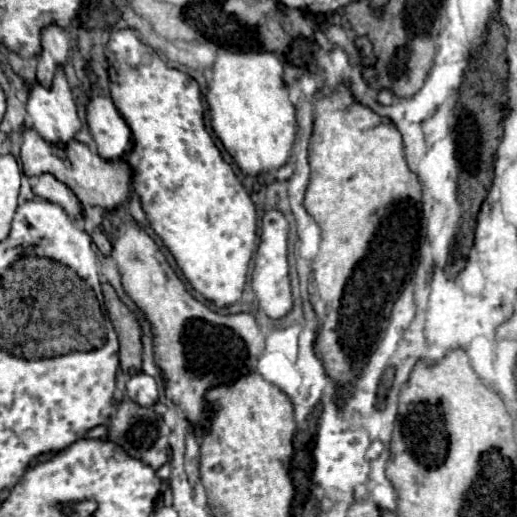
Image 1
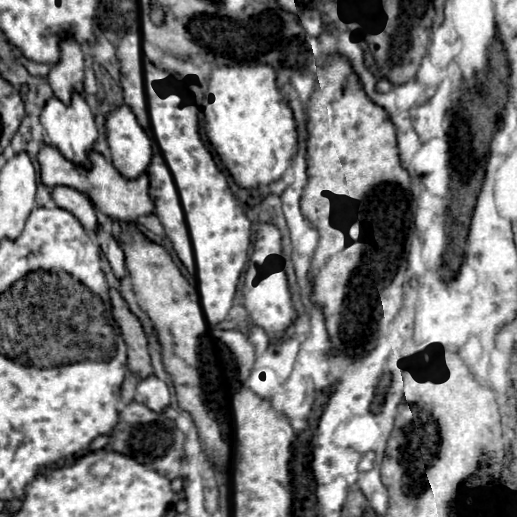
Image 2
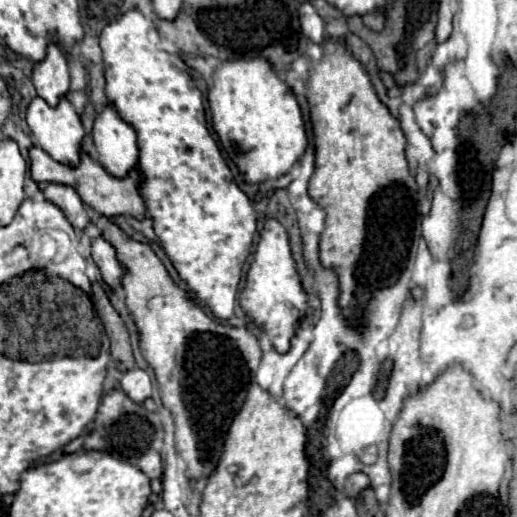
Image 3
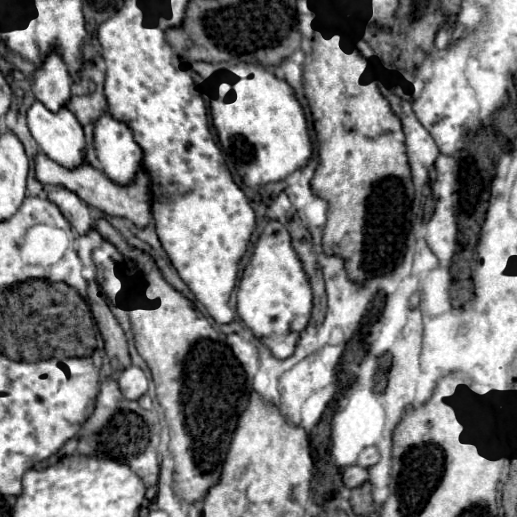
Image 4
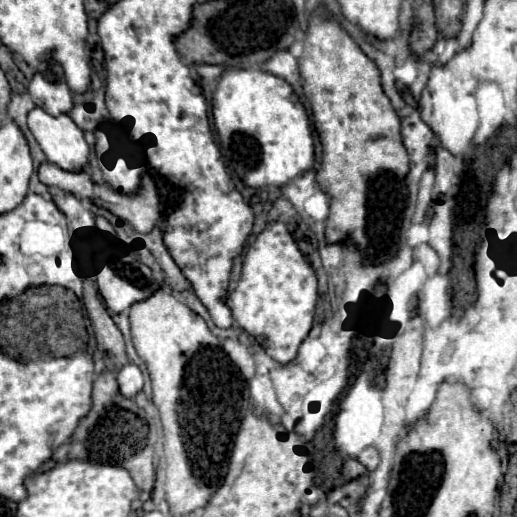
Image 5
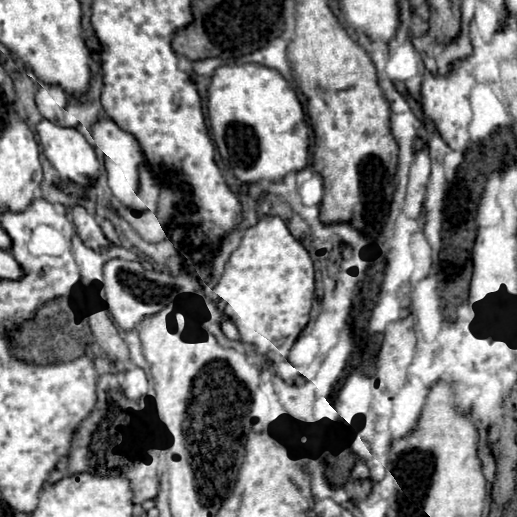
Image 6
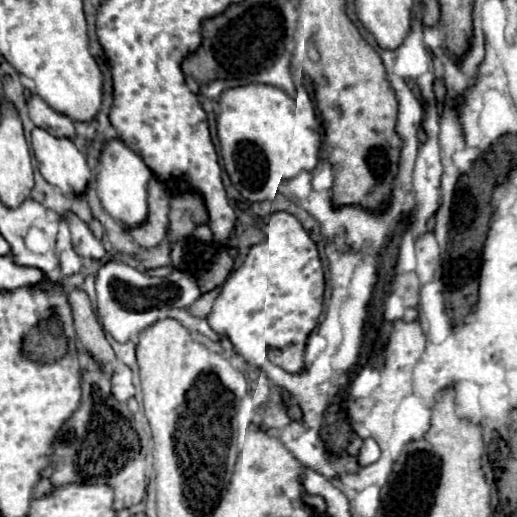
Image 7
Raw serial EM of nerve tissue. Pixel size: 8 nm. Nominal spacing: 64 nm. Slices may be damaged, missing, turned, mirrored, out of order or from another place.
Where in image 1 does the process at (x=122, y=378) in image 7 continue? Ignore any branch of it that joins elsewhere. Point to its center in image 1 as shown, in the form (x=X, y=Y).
(x=141, y=388)

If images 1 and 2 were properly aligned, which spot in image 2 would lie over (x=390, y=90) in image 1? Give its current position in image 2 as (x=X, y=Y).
(x=384, y=82)

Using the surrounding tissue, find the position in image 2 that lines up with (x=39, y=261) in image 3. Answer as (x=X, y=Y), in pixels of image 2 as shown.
(x=50, y=268)

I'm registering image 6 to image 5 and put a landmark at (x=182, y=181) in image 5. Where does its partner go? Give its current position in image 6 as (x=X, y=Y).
(x=175, y=174)

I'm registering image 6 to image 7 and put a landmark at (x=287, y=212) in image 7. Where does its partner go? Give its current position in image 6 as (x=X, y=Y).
(x=278, y=216)

